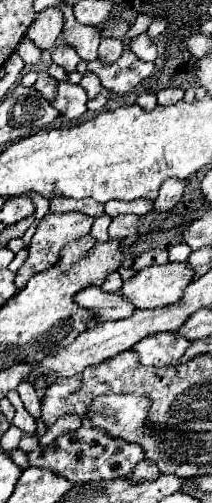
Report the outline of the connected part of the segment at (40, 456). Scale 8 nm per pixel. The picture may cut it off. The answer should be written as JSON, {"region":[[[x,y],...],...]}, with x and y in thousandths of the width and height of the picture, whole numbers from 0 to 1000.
{"region":[[[396,839],[368,855],[311,859],[274,867],[226,887],[179,887],[132,899],[142,926],[226,930],[274,946],[330,950],[340,958],[425,958],[425,954],[538,954],[538,950],[613,950],[642,922],[679,918],[679,895],[651,883],[613,883],[594,875],[519,871],[491,855],[443,851],[425,839]]]}

